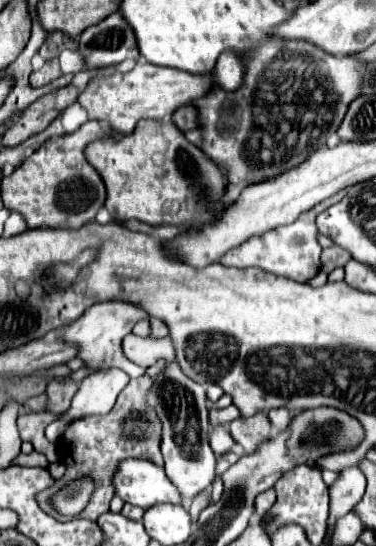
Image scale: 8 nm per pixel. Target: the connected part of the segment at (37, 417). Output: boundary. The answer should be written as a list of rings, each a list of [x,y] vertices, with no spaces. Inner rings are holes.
[[[25,413],[25,415],[19,415],[17,419],[17,427],[19,427],[19,433],[21,433],[21,439],[23,441],[29,441],[35,451],[43,453],[49,463],[55,463],[59,457],[57,457],[57,451],[55,451],[55,445],[49,443],[45,439],[45,427],[53,421],[57,421],[61,415],[57,413]]]

